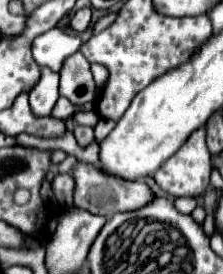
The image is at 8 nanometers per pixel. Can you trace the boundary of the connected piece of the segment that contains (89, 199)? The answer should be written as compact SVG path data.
M77 162L73 168L73 176L75 176L75 206L89 210L93 214L101 214L105 218L109 218L117 212L139 210L155 200L153 190L143 180L137 184L125 184L125 180L121 180L117 176L105 176L105 172L97 172L95 164Z

